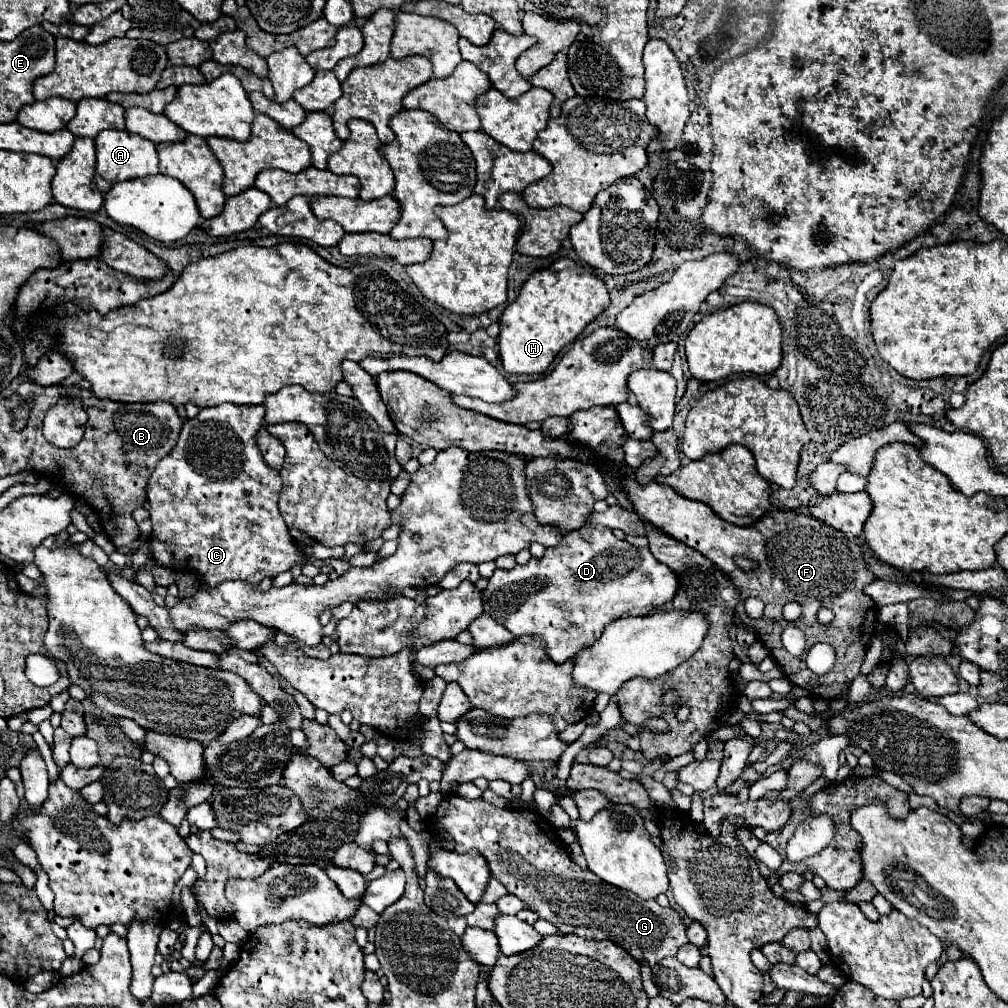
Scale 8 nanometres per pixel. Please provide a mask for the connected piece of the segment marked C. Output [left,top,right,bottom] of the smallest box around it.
[146,404,314,588]

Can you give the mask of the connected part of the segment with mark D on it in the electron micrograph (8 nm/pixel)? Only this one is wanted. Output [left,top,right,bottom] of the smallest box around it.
[482,524,678,662]

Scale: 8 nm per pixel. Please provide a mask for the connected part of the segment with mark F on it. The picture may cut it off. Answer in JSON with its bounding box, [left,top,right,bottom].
[620,466,876,700]

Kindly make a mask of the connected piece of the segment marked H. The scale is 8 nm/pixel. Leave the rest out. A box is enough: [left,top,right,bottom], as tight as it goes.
[500,258,610,374]

